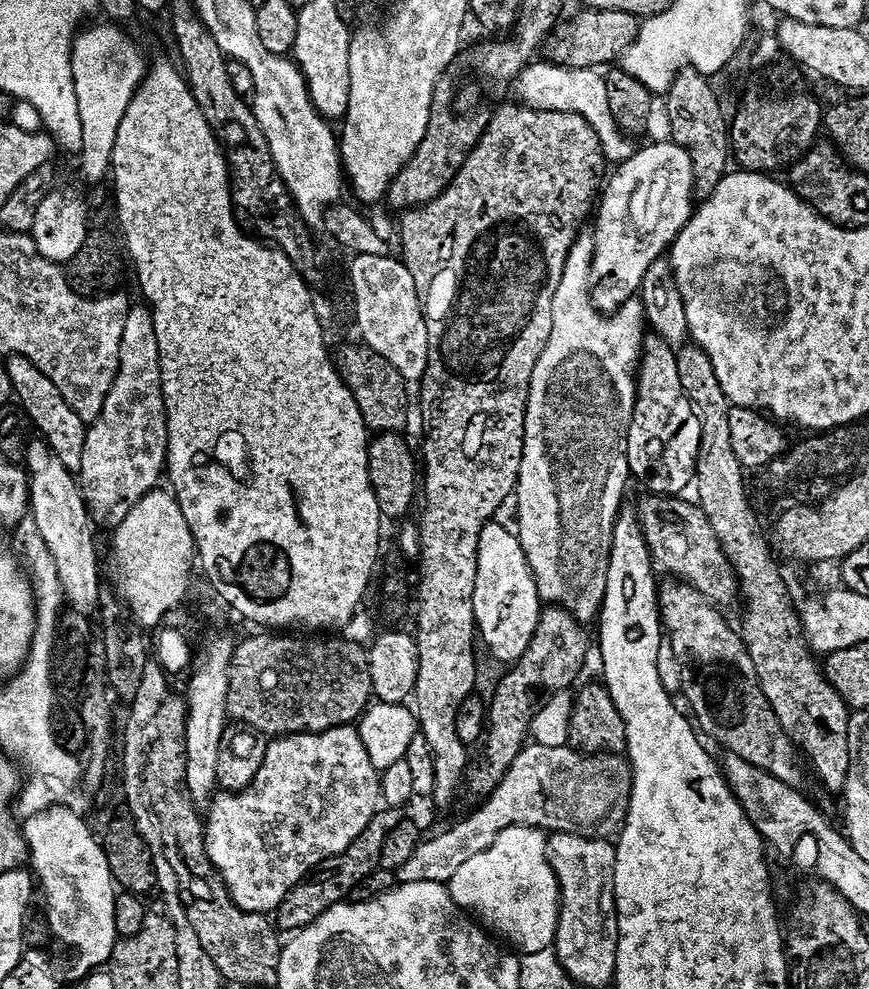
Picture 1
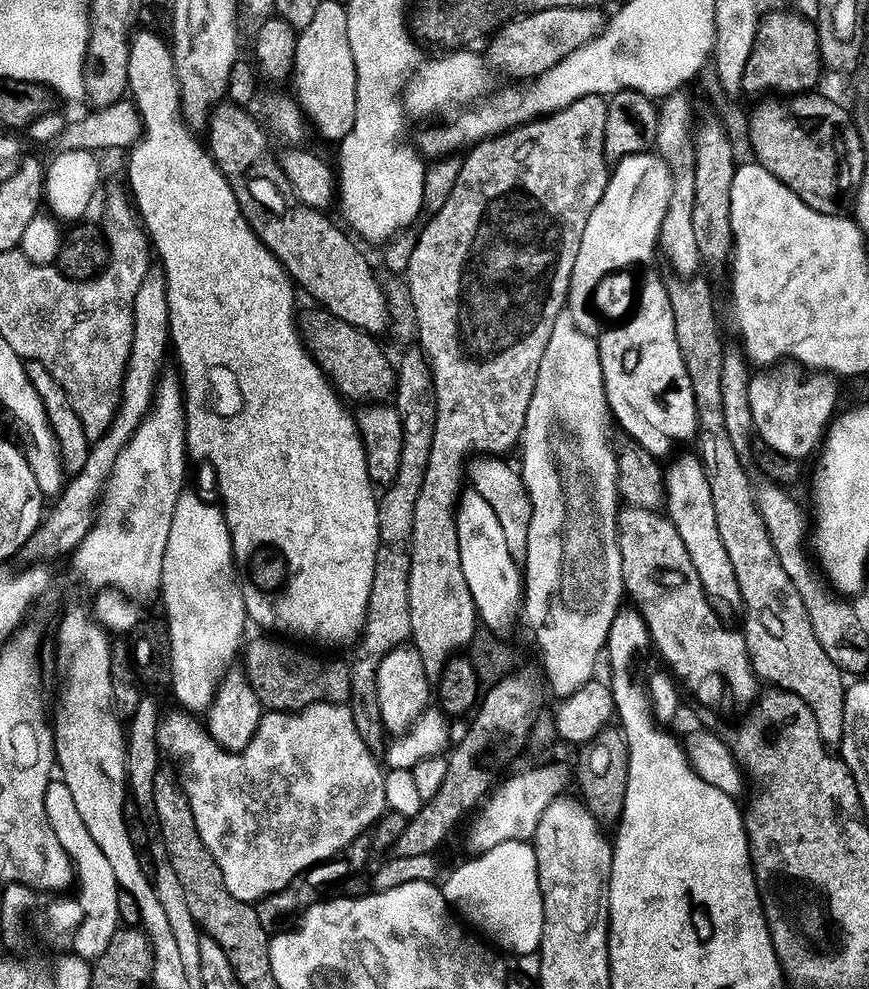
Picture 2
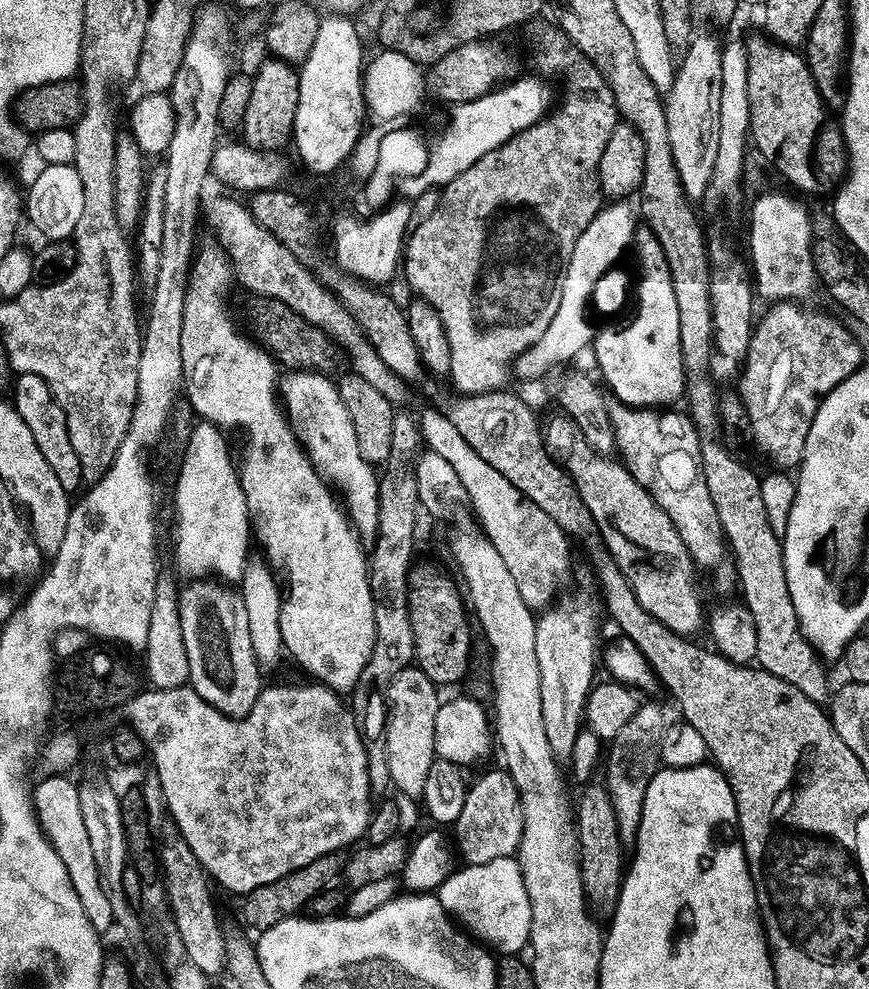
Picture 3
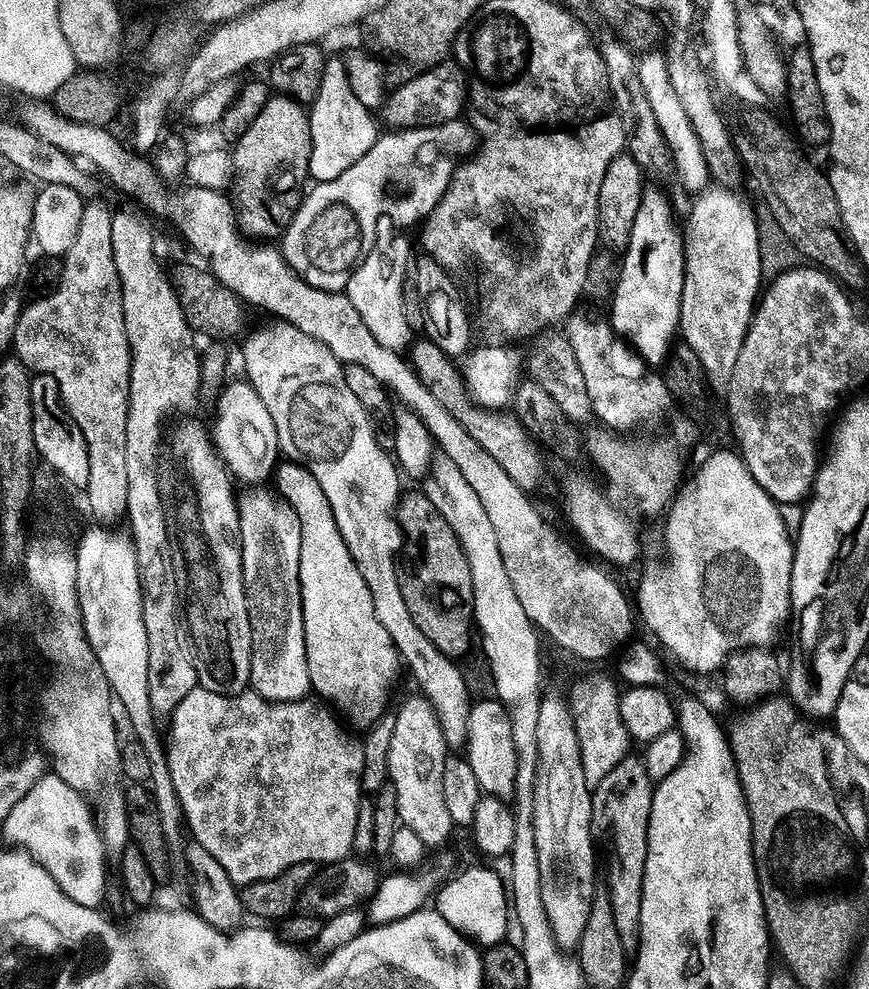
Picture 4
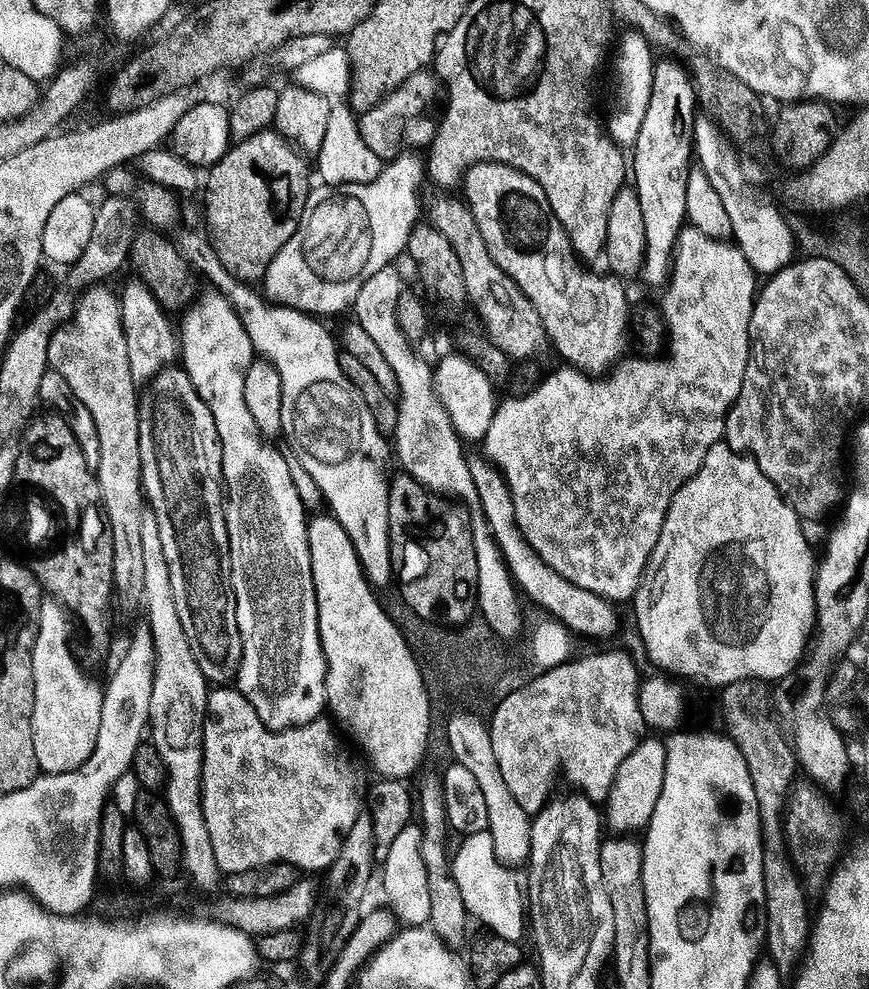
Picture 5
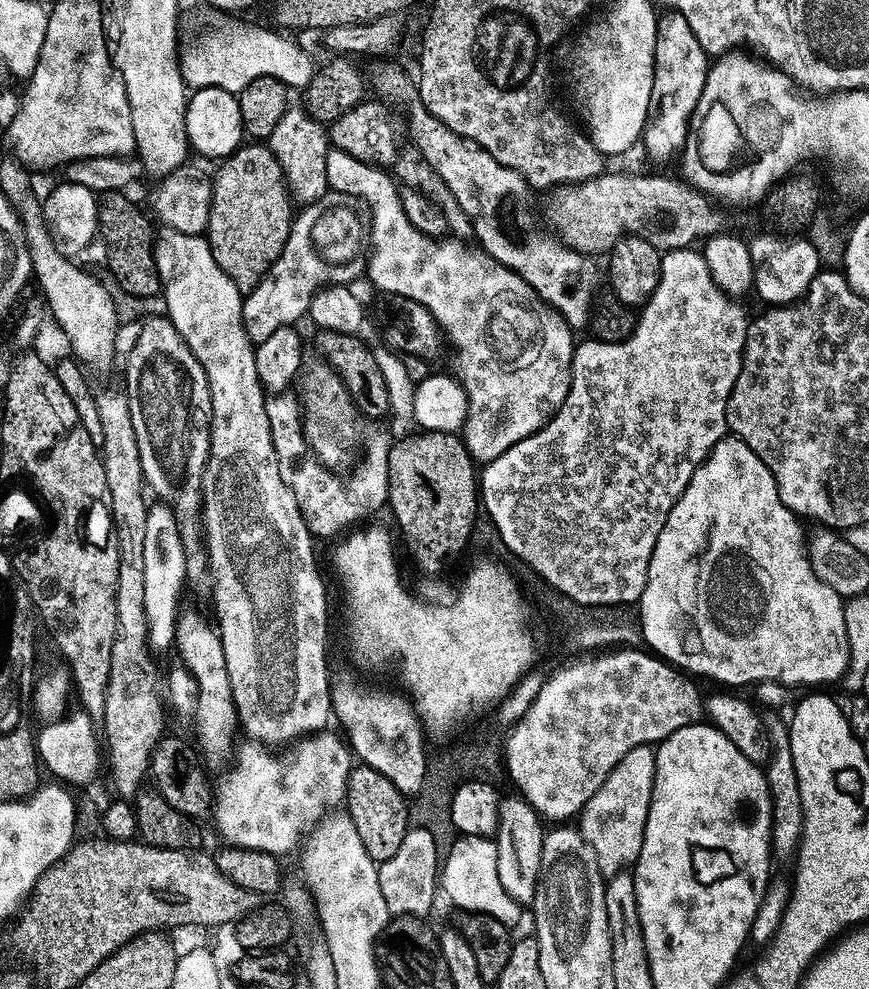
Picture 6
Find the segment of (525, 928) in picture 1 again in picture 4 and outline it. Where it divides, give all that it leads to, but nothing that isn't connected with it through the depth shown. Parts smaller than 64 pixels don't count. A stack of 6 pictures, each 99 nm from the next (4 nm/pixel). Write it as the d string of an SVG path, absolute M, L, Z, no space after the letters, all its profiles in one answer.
M491 867L468 868L460 872L448 885L441 887L434 896L434 908L462 935L480 946L499 944L508 932L510 896L505 881Z

